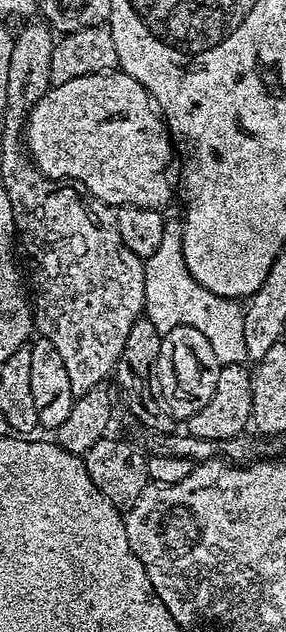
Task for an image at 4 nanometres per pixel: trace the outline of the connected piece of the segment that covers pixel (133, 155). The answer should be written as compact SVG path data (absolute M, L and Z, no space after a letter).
M110 71L108 73L96 73L95 75L83 75L79 79L71 79L71 83L54 85L49 88L35 103L35 107L29 112L29 117L25 121L24 131L25 147L29 150L29 155L33 159L34 165L43 175L47 175L53 181L63 181L68 178L70 182L76 183L92 197L97 197L104 205L110 207L120 207L122 205L134 205L135 207L147 207L148 209L164 210L165 204L172 197L175 197L175 185L169 182L169 164L173 161L173 149L175 153L175 141L168 129L165 127L165 118L162 117L160 109L154 103L152 97L145 88L134 77L120 71Z

